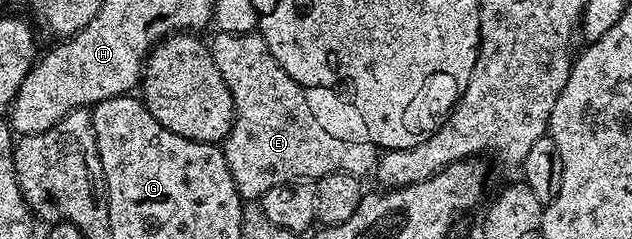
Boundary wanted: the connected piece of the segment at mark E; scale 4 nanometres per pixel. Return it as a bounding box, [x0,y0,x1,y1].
[208,31,380,200]

